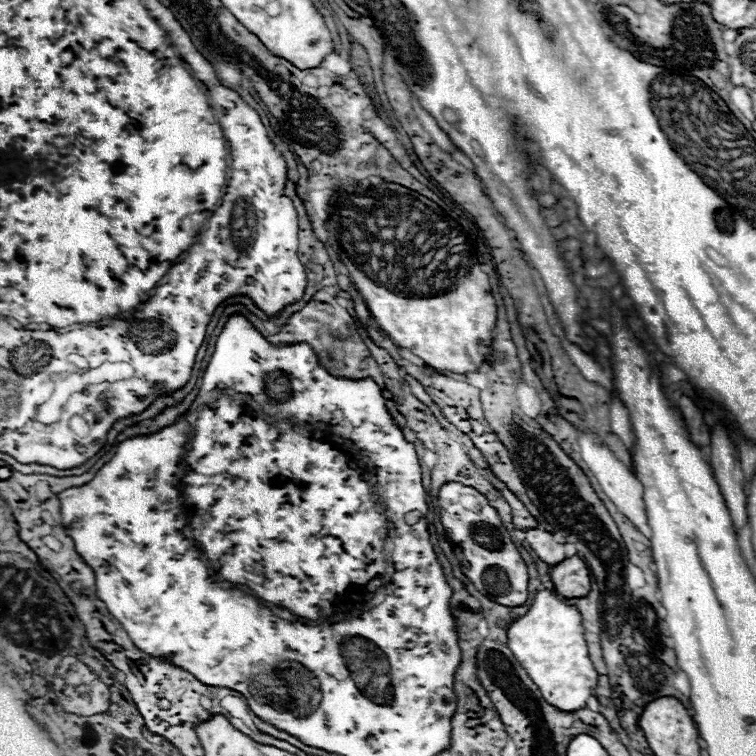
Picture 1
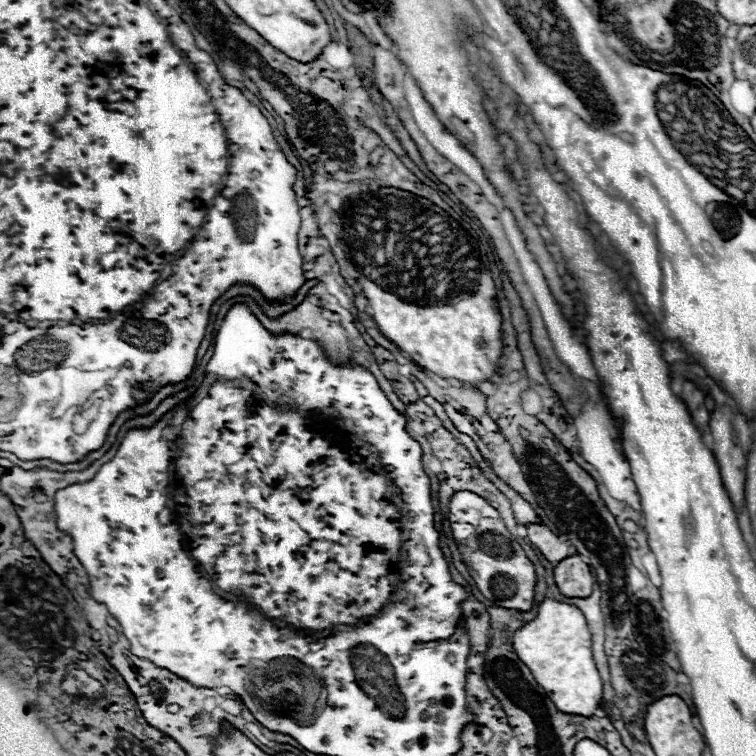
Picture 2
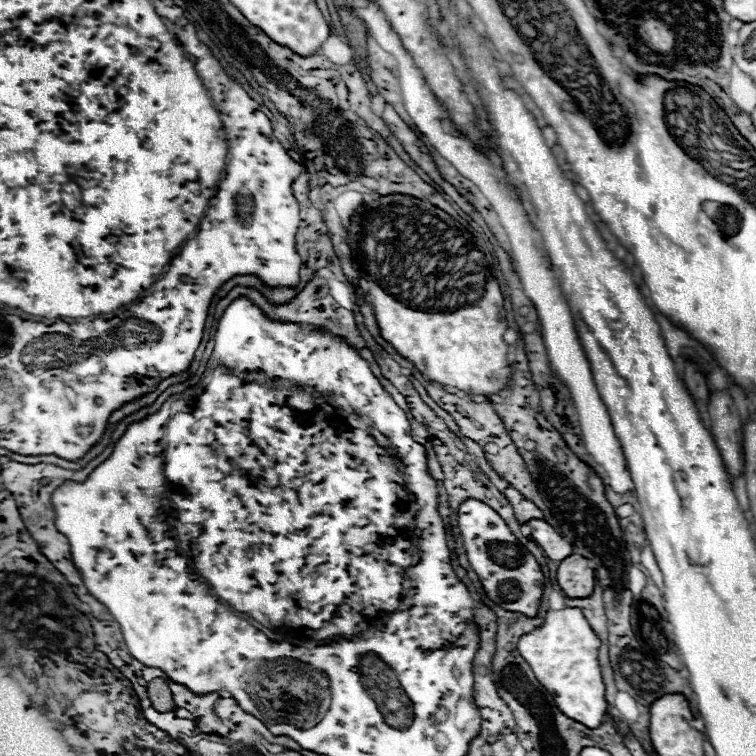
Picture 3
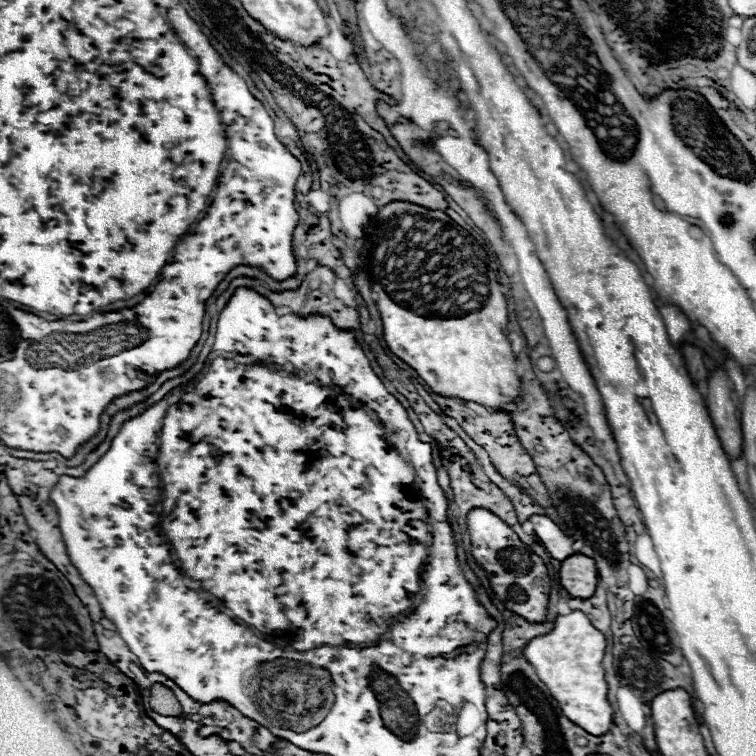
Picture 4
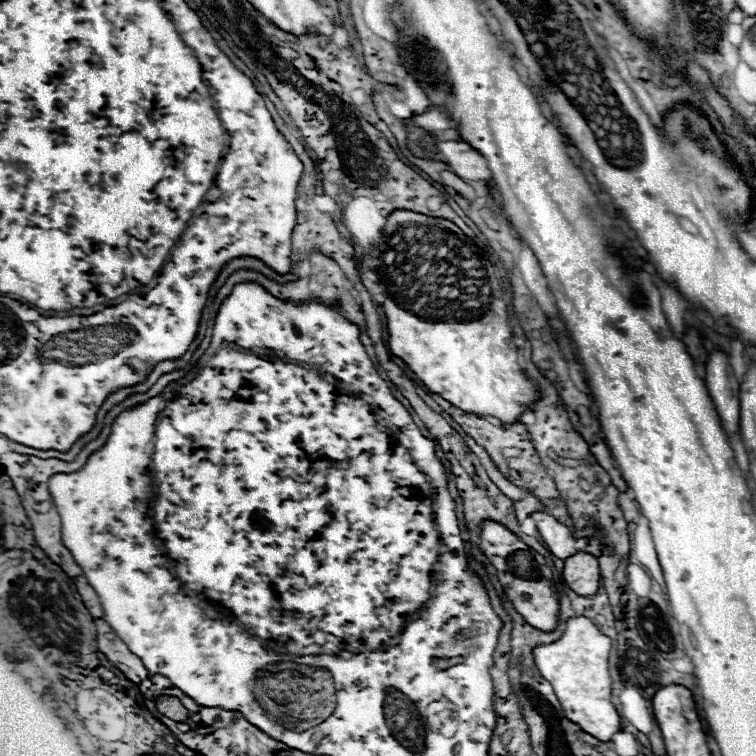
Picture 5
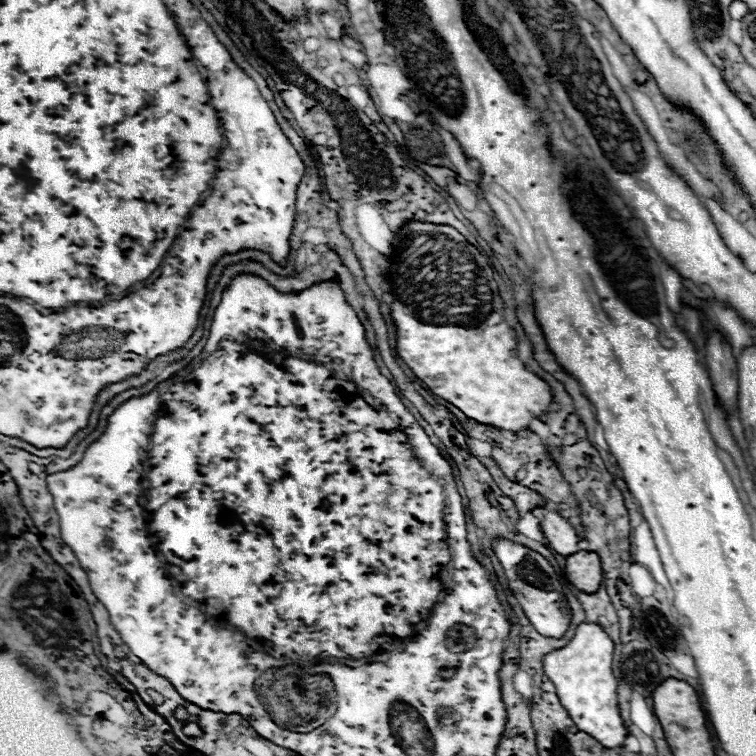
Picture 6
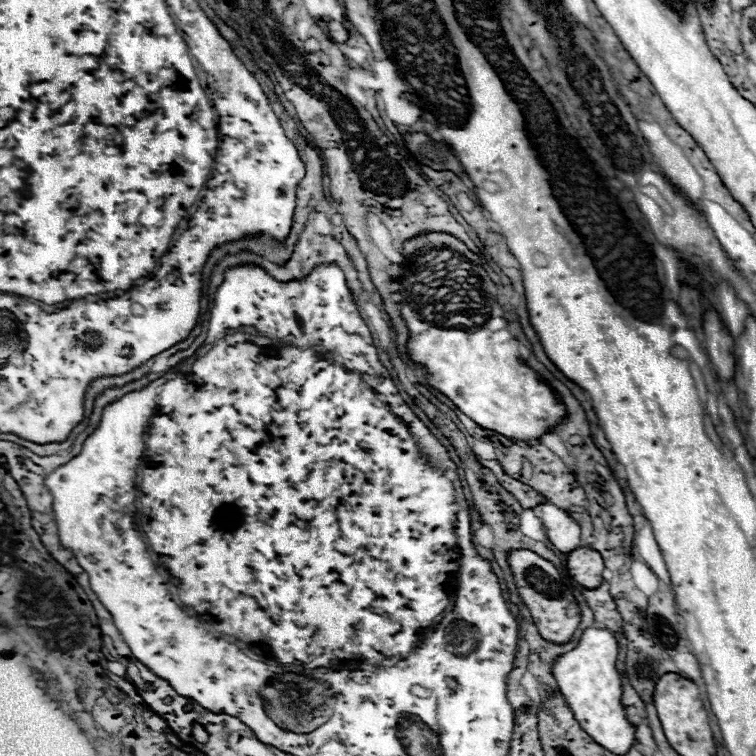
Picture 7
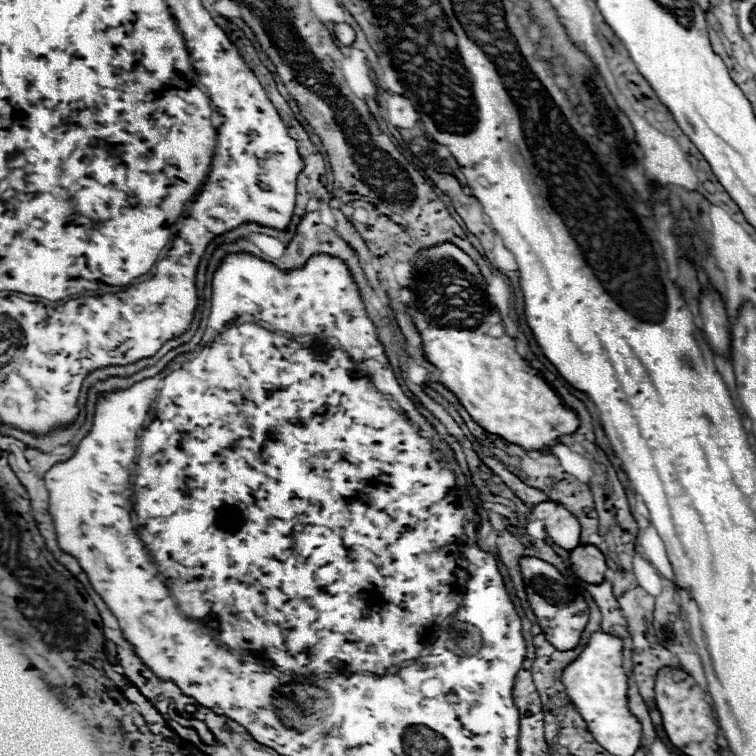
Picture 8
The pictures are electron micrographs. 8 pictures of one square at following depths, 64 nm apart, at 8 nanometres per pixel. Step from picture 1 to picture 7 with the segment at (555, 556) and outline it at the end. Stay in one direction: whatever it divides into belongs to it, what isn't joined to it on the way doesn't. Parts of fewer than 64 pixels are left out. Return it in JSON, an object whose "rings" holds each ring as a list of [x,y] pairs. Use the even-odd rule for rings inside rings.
{"rings":[[[538,504],[532,510],[542,520],[546,536],[556,550],[568,554],[580,546],[580,526],[564,510],[554,504]]]}

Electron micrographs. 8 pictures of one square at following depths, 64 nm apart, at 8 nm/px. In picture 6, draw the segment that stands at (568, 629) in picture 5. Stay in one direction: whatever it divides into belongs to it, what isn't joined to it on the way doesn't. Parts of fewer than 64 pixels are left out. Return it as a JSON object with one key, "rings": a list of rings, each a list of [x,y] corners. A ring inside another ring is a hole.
{"rings":[[[580,622],[566,646],[548,652],[542,658],[544,674],[556,684],[556,694],[560,696],[566,712],[572,716],[572,722],[606,748],[616,748],[628,736],[616,702],[618,682],[612,674],[612,654],[612,638],[608,638],[598,624]]]}

